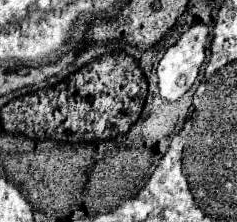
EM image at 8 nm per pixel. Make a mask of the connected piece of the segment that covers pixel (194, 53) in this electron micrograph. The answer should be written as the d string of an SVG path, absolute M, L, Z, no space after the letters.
M197 24L181 34L179 42L163 54L157 66L161 98L177 102L193 86L199 68L205 62L207 44L209 28L205 24Z

